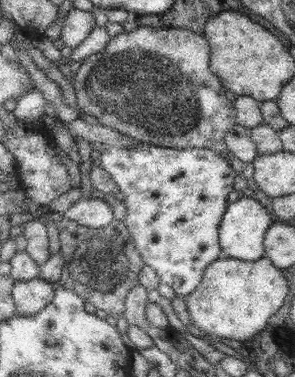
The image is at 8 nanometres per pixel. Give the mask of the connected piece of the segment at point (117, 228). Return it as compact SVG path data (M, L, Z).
M64 217L57 225L60 251L65 259L63 276L57 286L74 291L97 310L103 309L107 315L118 319L125 313L125 298L138 284L139 273L145 266L125 222L113 220L107 227L95 229Z

